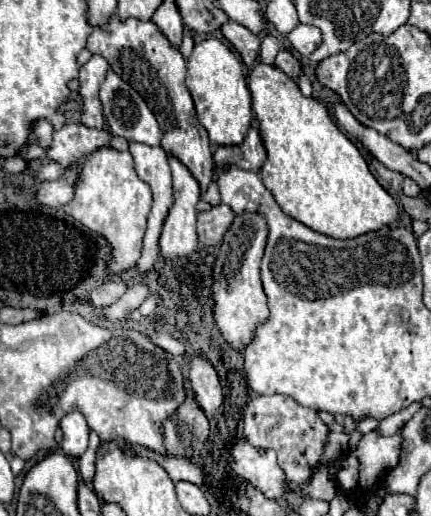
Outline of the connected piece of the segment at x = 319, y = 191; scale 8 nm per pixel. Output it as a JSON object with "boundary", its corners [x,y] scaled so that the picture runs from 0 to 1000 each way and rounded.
{"boundary":[[[608,118],[594,122],[580,138],[575,169],[585,176],[585,207],[599,234],[603,266],[622,297],[603,339],[664,417],[677,417],[710,440],[724,440],[729,448],[742,448],[747,455],[775,463],[817,463],[854,448],[877,448],[923,421],[919,390],[868,347],[854,316],[831,297],[826,281],[766,231],[761,207],[747,192],[705,188],[691,172],[691,161],[682,161],[654,134],[645,134],[640,126],[617,126]]]}

